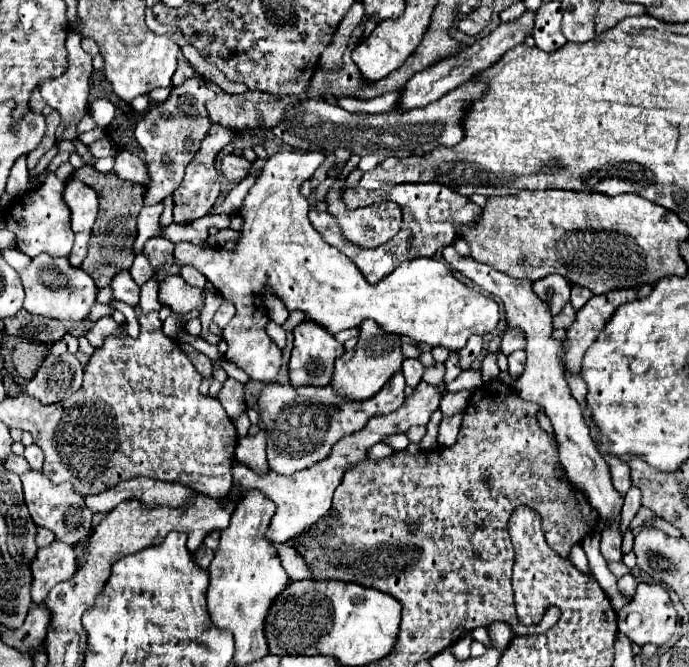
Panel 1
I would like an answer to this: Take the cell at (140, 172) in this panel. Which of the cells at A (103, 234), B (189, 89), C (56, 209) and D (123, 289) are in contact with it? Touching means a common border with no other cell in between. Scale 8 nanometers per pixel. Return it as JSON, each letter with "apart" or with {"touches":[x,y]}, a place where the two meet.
{"A":{"touches":[128,180]},"B":{"touches":[150,176]},"C":"apart","D":"apart"}

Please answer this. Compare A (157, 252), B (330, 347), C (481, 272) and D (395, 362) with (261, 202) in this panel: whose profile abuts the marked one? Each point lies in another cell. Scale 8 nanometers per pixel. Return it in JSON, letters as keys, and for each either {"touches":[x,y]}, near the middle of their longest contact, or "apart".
{"A":{"touches":[172,253]},"B":{"touches":[320,325]},"C":{"touches":[447,264]},"D":{"touches":[379,327]}}

